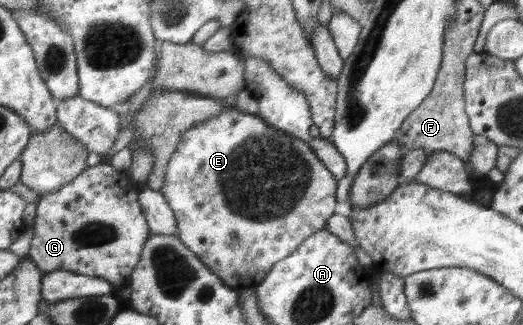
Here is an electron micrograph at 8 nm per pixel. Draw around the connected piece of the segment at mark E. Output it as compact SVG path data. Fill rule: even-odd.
M237 108L229 109L215 119L197 124L184 134L184 140L180 141L179 148L173 153L172 160L169 161L164 186L159 191L163 193L165 200L173 209L177 221L177 237L180 241L236 291L256 288L271 272L273 265L279 264L284 258L295 253L312 234L325 229L327 221L335 212L335 204L337 203L335 197L337 179L334 178L332 171L320 161L312 147L292 134L269 125L259 115L244 114Z

